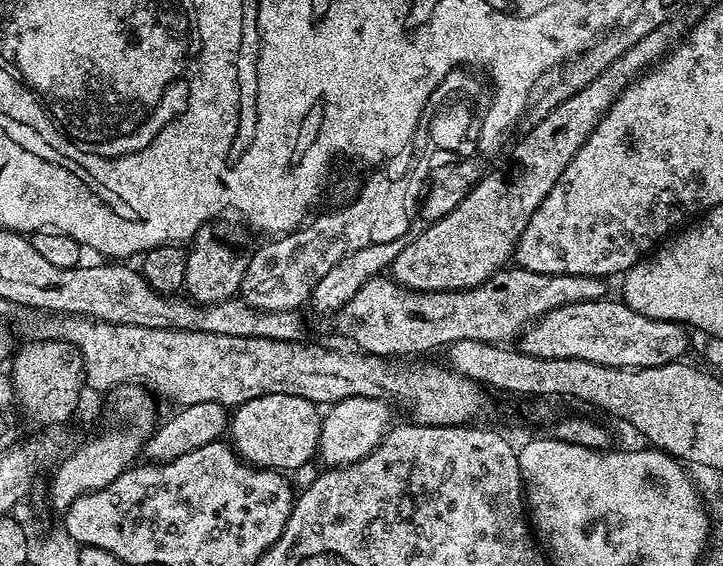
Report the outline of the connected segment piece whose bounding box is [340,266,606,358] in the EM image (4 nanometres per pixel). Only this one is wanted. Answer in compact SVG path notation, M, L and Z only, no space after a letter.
M505 266L485 284L461 292L414 292L381 274L364 283L340 324L349 331L347 339L369 356L416 358L419 352L442 350L462 339L503 345L515 341L528 325L550 310L558 310L558 306L605 299L604 284L599 276L538 274L519 266Z

